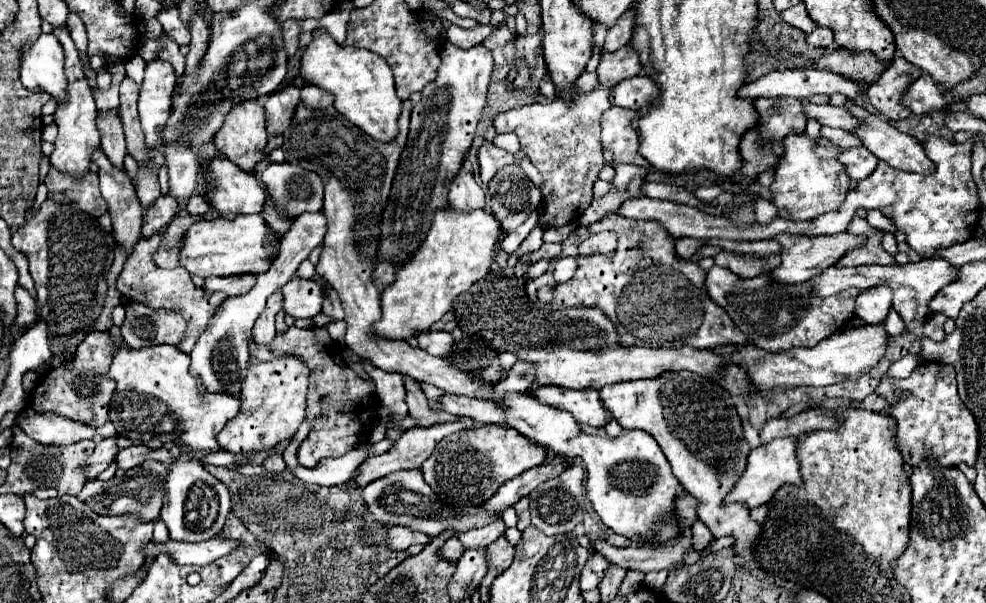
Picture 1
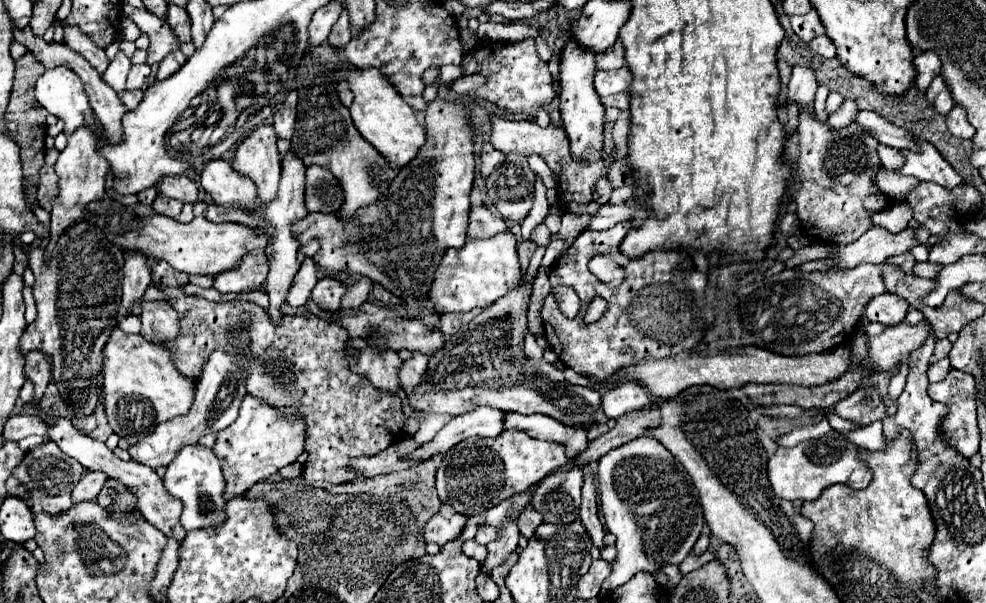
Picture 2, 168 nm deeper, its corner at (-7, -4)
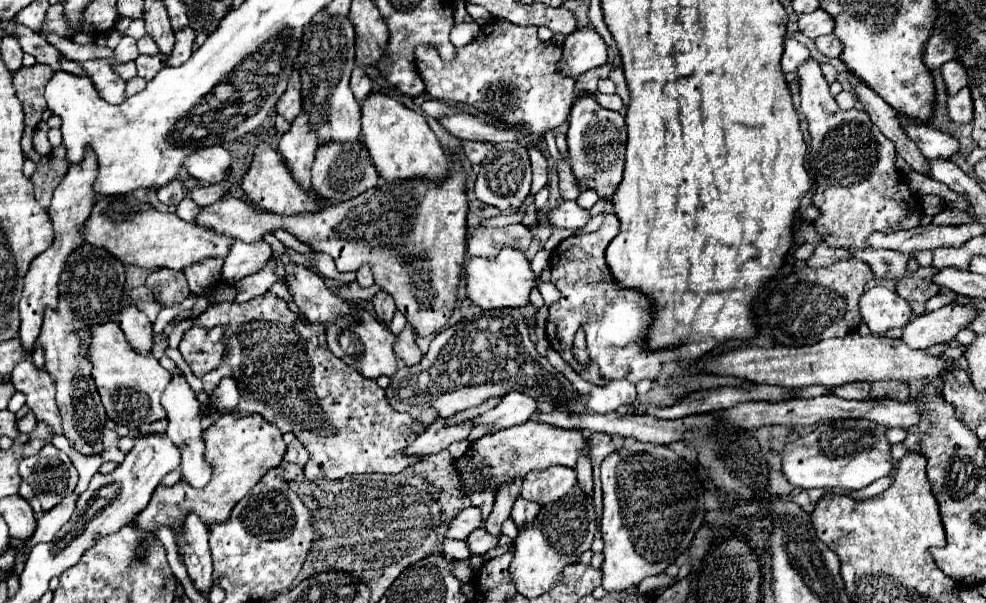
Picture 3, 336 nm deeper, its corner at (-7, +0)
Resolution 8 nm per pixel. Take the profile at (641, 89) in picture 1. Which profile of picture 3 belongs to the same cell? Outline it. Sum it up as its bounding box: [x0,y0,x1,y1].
[595,94,623,110]

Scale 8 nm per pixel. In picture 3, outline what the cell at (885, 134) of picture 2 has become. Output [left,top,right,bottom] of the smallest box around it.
[899,116,959,160]

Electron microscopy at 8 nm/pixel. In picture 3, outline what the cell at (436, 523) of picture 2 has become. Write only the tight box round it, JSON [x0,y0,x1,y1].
[447,506,483,540]

